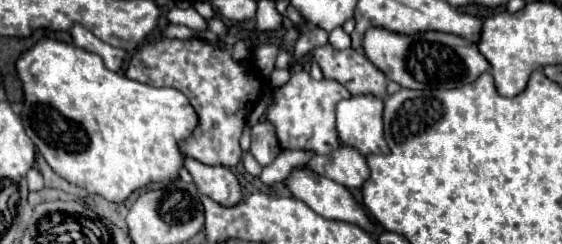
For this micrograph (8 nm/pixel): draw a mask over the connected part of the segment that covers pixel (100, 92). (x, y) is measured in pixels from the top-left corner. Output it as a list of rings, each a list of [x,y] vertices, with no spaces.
[[[46,36],[18,56],[16,72],[24,92],[20,112],[24,130],[50,168],[70,184],[110,202],[124,202],[134,190],[150,182],[178,176],[178,168],[182,166],[178,140],[188,138],[198,122],[196,112],[180,90],[130,80],[124,74],[108,70],[98,54]]]

